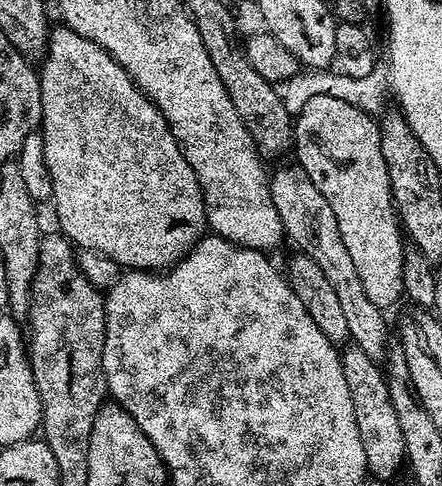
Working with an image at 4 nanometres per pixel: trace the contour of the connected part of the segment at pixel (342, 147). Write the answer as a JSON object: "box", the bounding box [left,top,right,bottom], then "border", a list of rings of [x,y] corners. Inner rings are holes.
{"box":[293,95,407,311],"border":[[[312,95],[312,100],[304,103],[304,107],[293,118],[294,148],[293,156],[297,165],[316,183],[316,191],[328,199],[332,212],[336,214],[336,227],[340,227],[340,239],[344,239],[344,247],[348,247],[348,255],[356,266],[368,299],[376,303],[384,311],[389,305],[403,300],[404,294],[404,255],[407,246],[404,243],[404,229],[400,224],[394,196],[390,190],[388,167],[384,163],[382,150],[382,131],[379,122],[371,114],[365,113],[352,103],[344,103],[344,99],[335,99],[333,95]]]}

